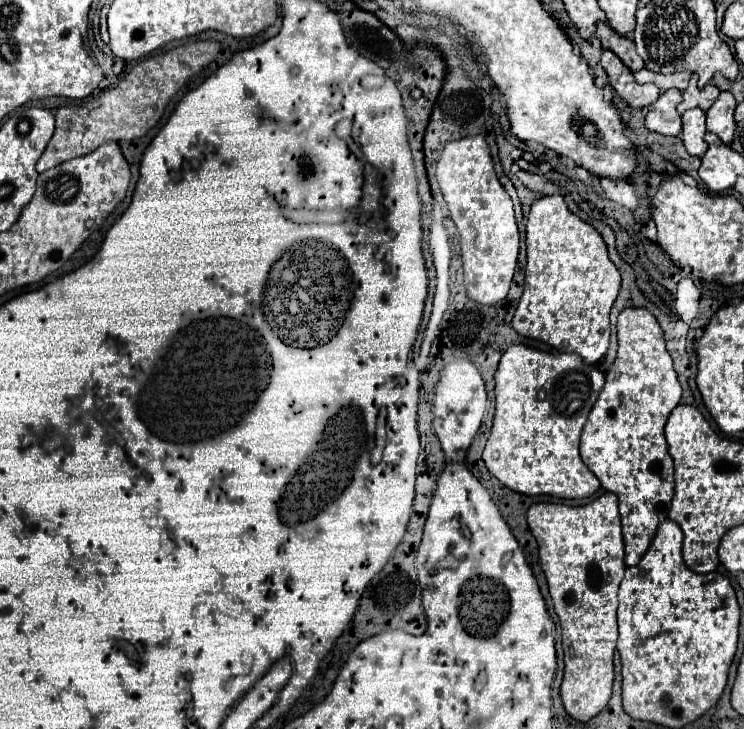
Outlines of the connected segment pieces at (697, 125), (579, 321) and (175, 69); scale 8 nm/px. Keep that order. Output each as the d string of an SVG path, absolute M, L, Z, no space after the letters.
M692 108L682 114L682 122L684 122L684 126L682 126L680 138L682 138L688 154L702 158L704 152L708 150L708 144L704 142L704 134L706 134L704 112L700 108Z
M560 194L538 198L526 220L526 282L512 328L562 352L576 352L584 364L596 364L610 346L608 314L620 290L620 272L608 258L594 226L572 214Z
M214 40L186 42L164 54L154 54L138 62L116 88L108 88L96 98L92 96L80 106L58 108L56 132L48 142L44 154L40 156L36 170L44 172L66 160L86 156L94 152L100 144L110 140L118 142L118 140L134 140L144 136L162 118L170 98L186 84L190 76L198 74L204 66L208 66L218 52L220 52L220 44Z

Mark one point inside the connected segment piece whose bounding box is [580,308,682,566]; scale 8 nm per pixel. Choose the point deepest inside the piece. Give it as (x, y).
(623, 442)

